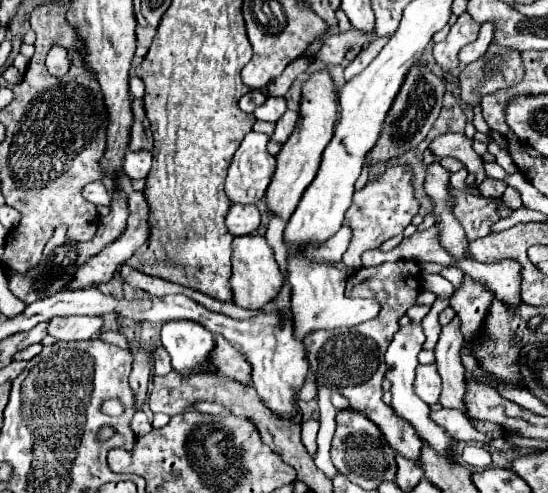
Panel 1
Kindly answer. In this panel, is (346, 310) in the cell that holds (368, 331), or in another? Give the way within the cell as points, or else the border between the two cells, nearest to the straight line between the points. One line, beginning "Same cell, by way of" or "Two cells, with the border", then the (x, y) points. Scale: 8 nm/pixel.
Two cells, with the border (303, 340), (313, 331), (355, 326), (362, 322), (367, 322), (378, 315), (380, 311), (378, 301), (351, 299), (345, 295), (346, 282), (349, 276)

